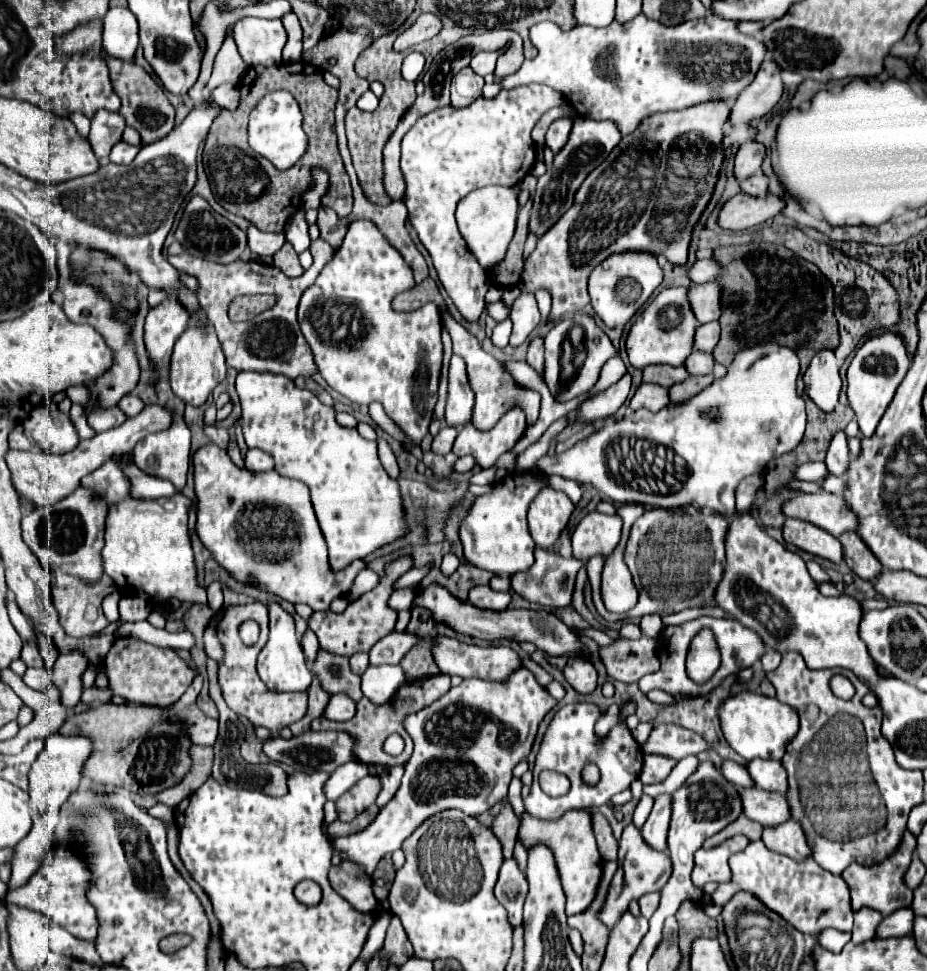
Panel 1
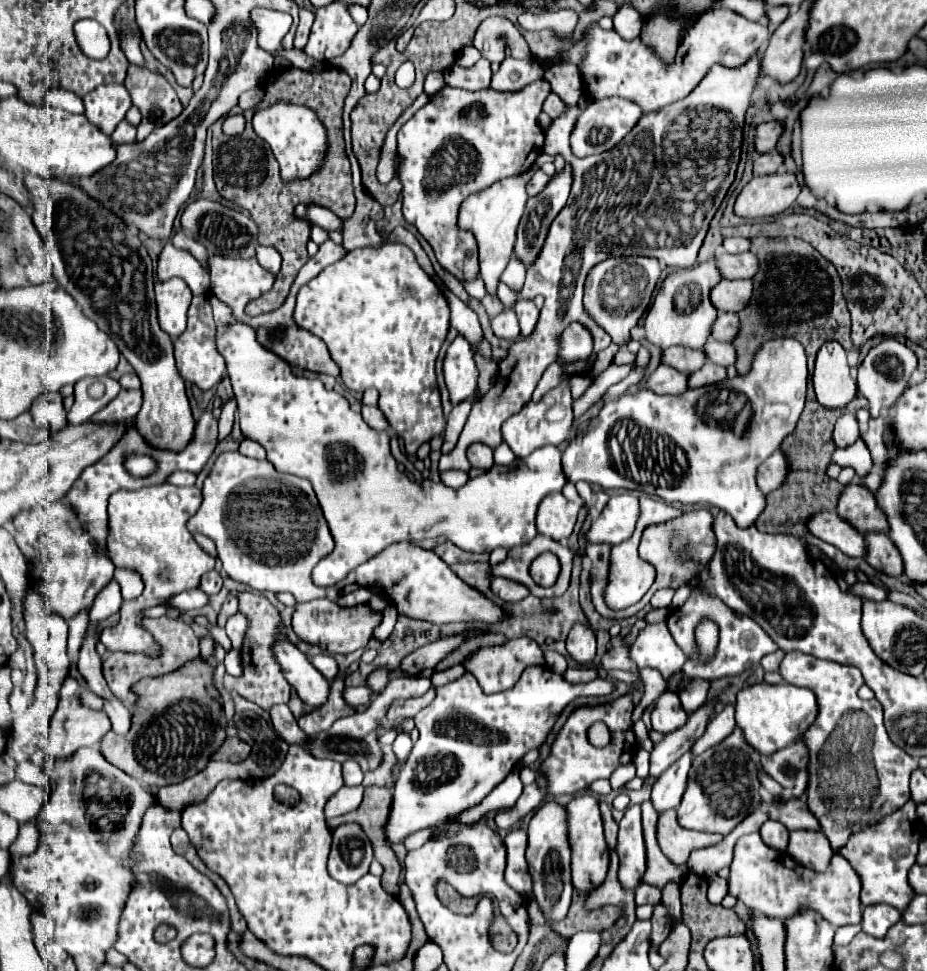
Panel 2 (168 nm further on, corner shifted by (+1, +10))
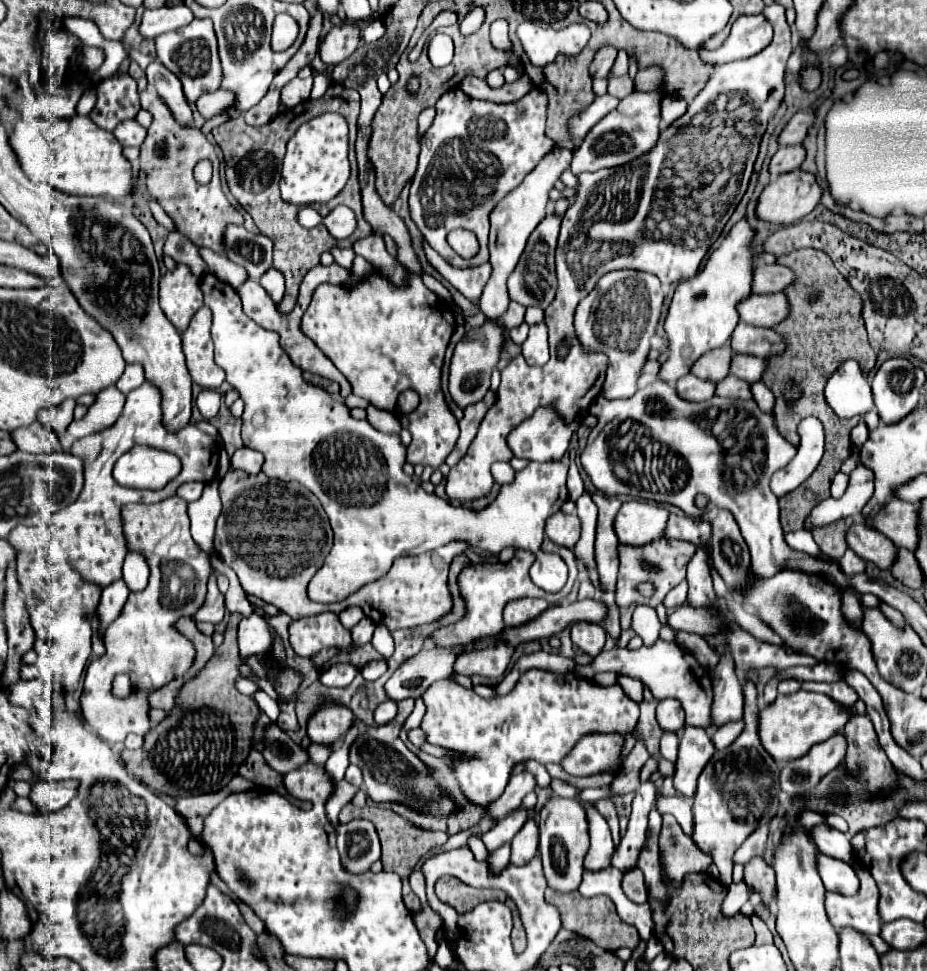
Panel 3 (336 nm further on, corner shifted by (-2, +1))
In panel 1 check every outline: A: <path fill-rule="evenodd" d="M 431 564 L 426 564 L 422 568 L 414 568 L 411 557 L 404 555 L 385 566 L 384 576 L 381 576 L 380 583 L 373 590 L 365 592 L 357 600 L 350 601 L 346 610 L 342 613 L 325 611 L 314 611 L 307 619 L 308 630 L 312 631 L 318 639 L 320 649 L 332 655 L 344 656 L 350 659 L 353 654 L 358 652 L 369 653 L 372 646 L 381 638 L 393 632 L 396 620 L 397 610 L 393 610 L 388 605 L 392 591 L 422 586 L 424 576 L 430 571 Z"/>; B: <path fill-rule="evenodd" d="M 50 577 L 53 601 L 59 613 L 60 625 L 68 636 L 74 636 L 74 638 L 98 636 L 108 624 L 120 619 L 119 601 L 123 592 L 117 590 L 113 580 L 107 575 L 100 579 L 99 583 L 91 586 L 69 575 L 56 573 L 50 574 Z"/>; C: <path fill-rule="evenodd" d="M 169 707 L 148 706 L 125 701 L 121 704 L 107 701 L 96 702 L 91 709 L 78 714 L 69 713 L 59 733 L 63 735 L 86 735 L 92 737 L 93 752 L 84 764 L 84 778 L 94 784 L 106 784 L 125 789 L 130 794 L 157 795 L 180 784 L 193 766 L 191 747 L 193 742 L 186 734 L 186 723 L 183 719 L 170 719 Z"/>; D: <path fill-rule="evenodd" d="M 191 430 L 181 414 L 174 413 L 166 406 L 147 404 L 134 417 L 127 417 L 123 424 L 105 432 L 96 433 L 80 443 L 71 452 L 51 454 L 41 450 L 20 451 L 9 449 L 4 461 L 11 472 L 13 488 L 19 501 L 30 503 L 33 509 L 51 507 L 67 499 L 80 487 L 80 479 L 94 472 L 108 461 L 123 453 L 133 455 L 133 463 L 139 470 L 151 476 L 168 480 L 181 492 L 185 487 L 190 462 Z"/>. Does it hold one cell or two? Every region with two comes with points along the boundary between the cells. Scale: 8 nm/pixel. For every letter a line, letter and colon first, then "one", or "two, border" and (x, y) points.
A: two, border (412, 567), (392, 584), (394, 590)
B: two, border (116, 590), (110, 592), (100, 605), (103, 615), (111, 622)
C: one
D: two, border (173, 412), (168, 426), (144, 436), (133, 447), (132, 453)

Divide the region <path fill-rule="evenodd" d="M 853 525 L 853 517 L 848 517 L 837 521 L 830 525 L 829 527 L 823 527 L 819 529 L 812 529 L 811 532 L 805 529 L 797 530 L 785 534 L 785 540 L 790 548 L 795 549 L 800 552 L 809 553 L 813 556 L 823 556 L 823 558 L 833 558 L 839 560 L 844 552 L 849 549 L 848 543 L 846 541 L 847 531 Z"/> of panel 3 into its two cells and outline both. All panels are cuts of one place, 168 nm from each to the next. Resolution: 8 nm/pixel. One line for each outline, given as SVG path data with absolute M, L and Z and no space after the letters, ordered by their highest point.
M853 517L837 521L829 527L812 529L811 535L817 543L817 547L823 551L827 558L839 560L844 552L849 549L846 541L847 531L853 525Z
M805 529L785 534L785 540L792 549L809 553L809 555L823 556L823 558L827 558L826 554L817 547L817 543L814 541L811 532L806 531Z

